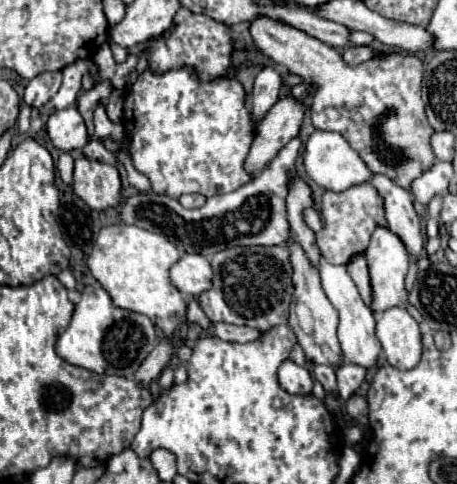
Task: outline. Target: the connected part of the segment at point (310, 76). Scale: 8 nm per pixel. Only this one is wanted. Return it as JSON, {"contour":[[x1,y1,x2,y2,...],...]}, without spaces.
{"contour":[[257,17,251,21,249,33,255,41,255,47,271,57,275,63,289,69,293,75,301,75,305,83,315,85,313,103,311,103,311,119,313,125,321,131,337,131,341,133,349,145,359,153,365,165,373,173,383,173,399,187,409,189,411,181,417,179,427,167,433,165,435,155,429,145,429,137,433,127,425,117,425,107,421,101,421,79,423,79,423,63,415,55,401,55,401,53,387,53,383,57,373,57,357,67,349,67,343,63,341,53,291,25,281,25,281,21,273,21,273,17]]}

